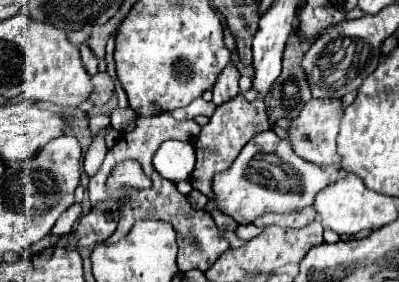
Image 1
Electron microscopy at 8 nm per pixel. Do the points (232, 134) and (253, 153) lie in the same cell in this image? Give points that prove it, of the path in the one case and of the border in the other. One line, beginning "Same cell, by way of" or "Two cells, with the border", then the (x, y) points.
Two cells, with the border (214, 191), (212, 180), (215, 178), (215, 175), (228, 170), (236, 161), (244, 146), (247, 146), (247, 143), (258, 132), (271, 129)

